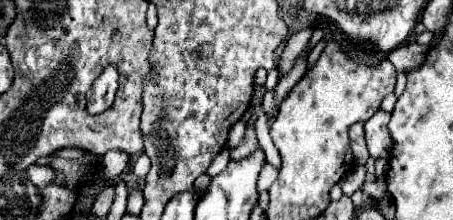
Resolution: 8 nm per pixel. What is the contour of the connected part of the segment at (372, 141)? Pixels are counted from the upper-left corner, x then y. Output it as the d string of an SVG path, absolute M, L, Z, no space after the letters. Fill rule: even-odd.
M377 110L367 122L365 122L365 138L367 138L367 148L373 158L389 158L391 154L391 136L387 130L391 114Z

